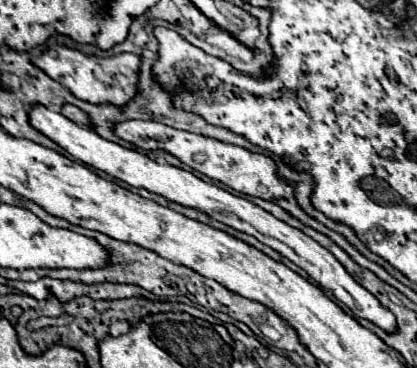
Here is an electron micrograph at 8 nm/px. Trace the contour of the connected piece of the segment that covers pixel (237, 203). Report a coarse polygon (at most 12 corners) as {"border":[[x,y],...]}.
{"border":[[35,105],[31,125],[85,165],[279,251],[355,317],[395,317],[303,231],[189,171]]}

